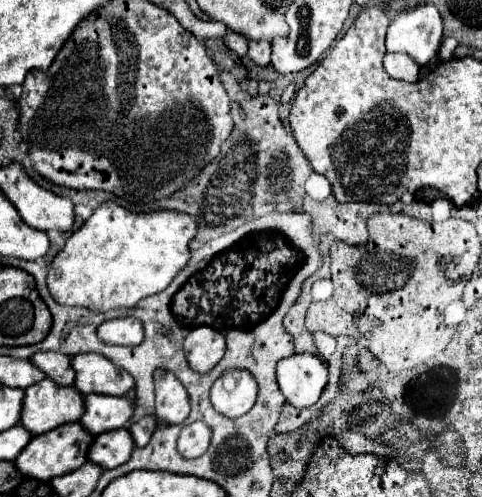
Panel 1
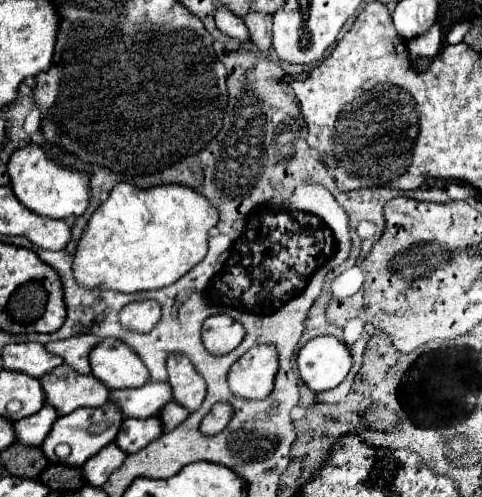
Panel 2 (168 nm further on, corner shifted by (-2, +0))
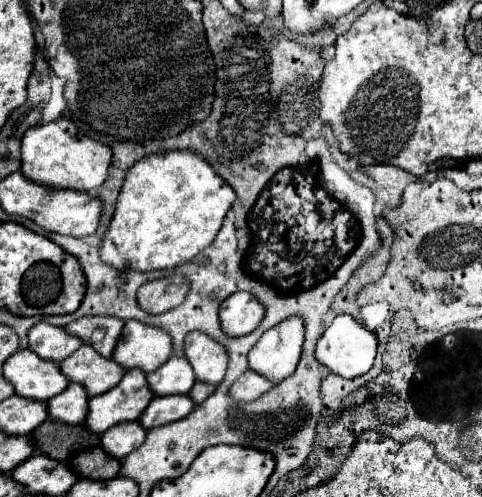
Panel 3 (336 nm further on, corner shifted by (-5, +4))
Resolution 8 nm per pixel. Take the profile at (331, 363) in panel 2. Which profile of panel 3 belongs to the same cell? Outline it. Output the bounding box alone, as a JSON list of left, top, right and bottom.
[315,313,377,379]

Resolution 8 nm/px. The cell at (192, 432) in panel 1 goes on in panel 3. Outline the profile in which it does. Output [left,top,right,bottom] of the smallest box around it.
[231,369,273,401]

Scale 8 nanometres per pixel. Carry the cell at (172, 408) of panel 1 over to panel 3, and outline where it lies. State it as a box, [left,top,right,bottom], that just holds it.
[185,333,227,385]

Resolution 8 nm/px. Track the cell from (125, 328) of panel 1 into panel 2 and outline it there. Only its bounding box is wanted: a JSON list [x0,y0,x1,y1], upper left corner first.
[120,301,160,333]

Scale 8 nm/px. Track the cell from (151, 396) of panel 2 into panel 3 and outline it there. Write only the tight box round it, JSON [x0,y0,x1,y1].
[149,357,195,397]

